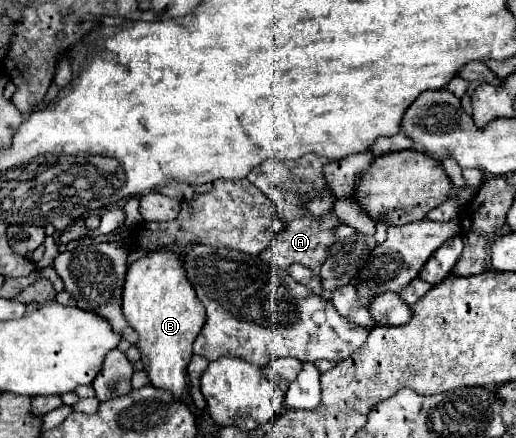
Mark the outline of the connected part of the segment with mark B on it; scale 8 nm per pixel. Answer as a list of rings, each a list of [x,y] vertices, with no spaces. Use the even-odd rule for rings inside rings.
[[[154,251],[128,267],[122,291],[122,313],[138,333],[136,347],[142,355],[150,385],[174,393],[174,399],[182,399],[186,393],[186,367],[192,359],[192,343],[206,321],[206,311],[188,283],[178,255]]]

